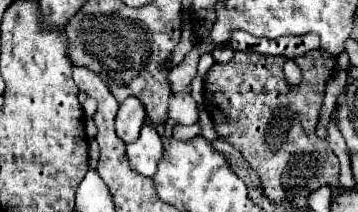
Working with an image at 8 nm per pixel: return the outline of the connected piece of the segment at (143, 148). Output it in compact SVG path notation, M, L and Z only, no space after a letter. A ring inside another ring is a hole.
M144 124L138 140L128 144L130 166L142 176L156 174L156 168L158 168L158 162L162 160L162 154L164 154L162 140L160 140L156 128L150 124Z

